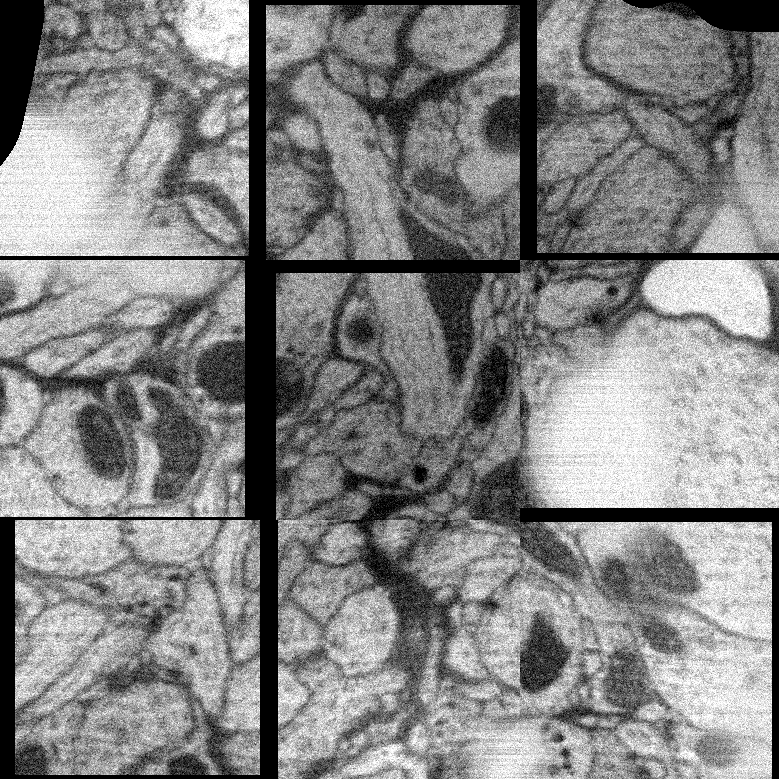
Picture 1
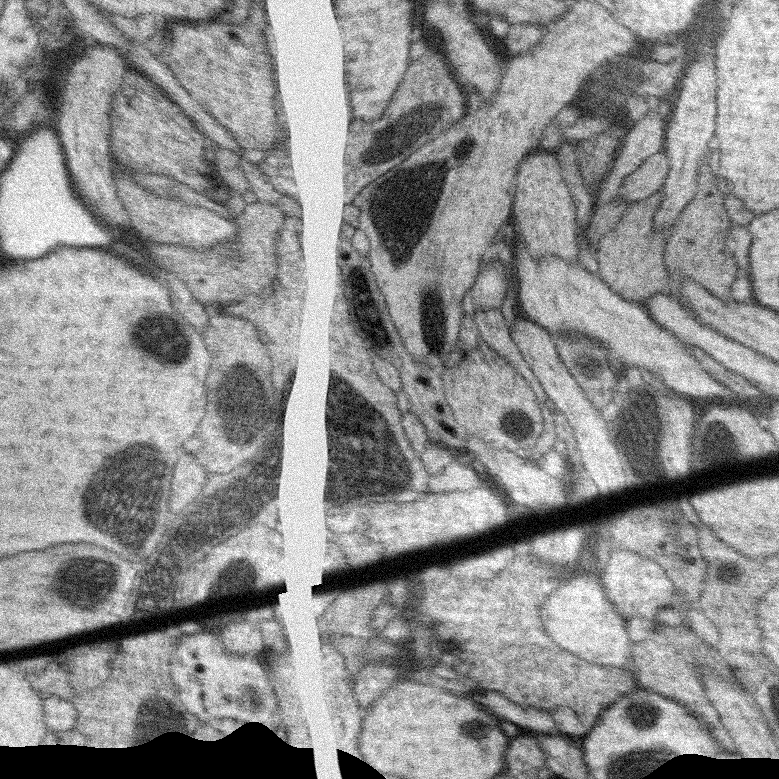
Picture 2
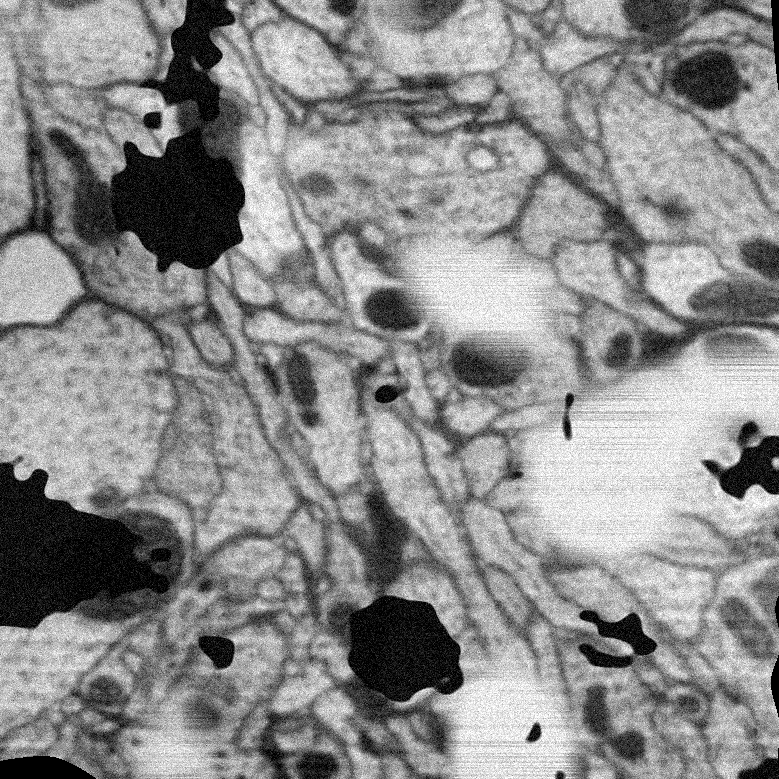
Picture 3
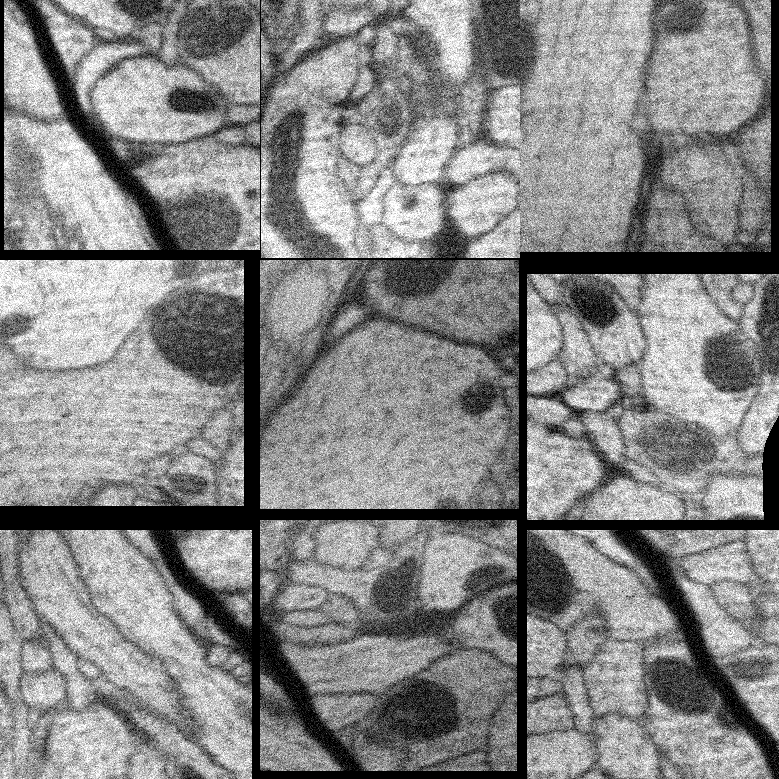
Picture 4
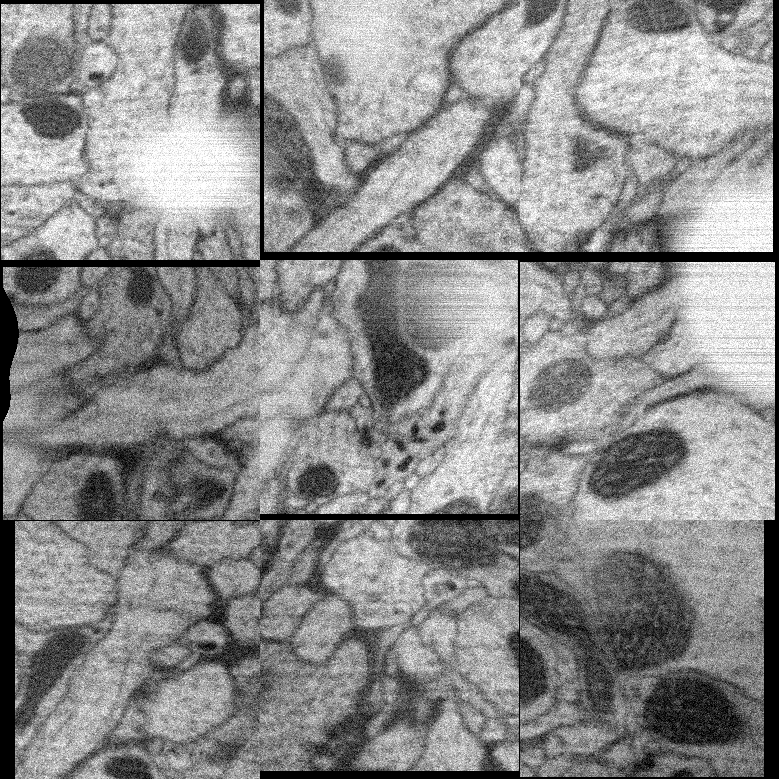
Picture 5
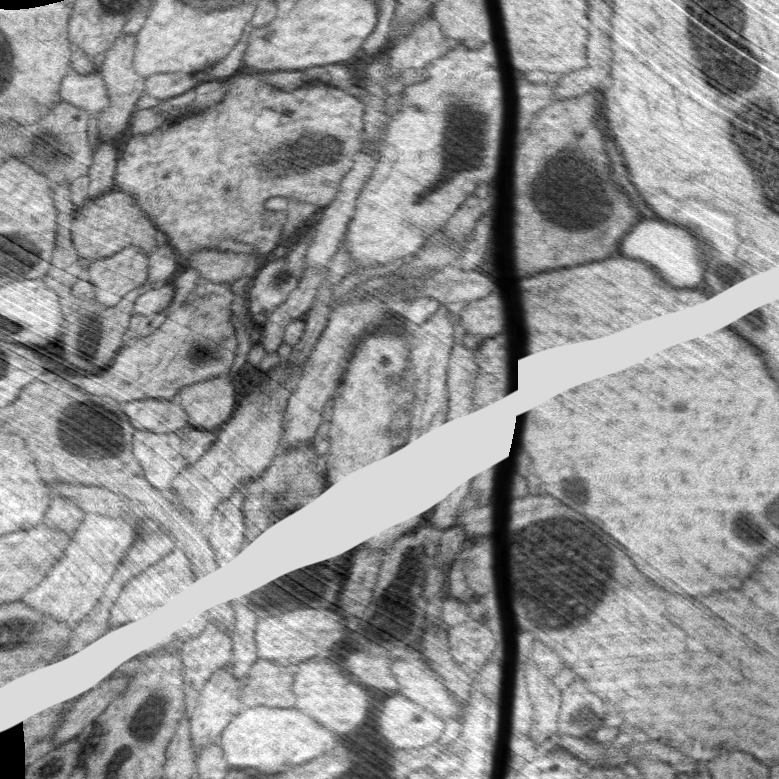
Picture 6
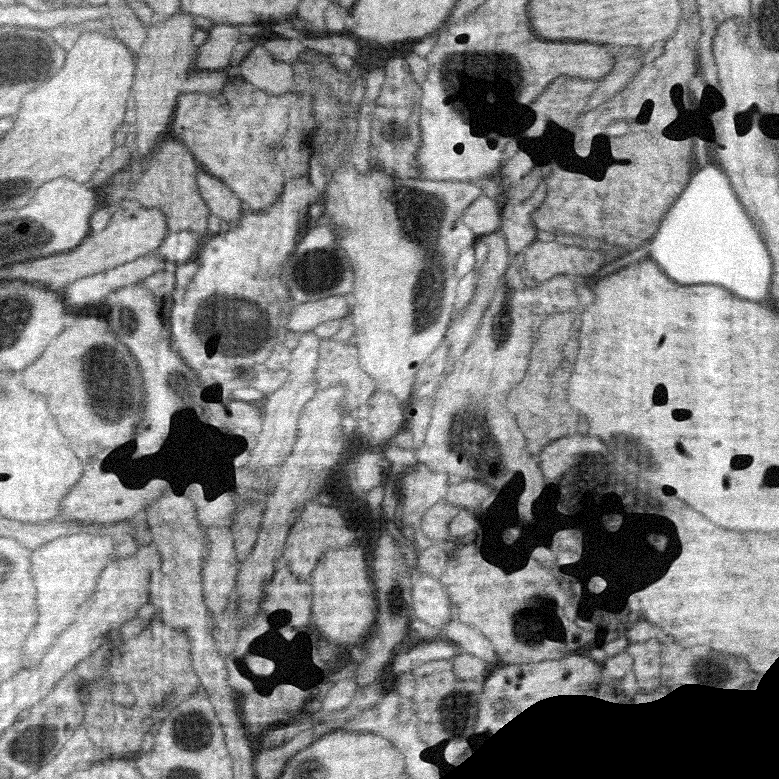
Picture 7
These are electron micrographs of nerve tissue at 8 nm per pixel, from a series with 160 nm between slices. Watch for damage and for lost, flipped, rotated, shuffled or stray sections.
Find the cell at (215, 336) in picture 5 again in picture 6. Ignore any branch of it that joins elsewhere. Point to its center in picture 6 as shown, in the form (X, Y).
(109, 223)

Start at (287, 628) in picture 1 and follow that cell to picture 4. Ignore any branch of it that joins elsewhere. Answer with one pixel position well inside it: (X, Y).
(549, 714)

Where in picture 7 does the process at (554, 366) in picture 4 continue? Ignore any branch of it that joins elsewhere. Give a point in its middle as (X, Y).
(215, 54)

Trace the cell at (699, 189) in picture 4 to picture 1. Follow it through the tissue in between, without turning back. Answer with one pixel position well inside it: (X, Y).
(584, 142)

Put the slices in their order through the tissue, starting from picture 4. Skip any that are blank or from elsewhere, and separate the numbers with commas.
4, 6, 3, 7, 1, 2, 5

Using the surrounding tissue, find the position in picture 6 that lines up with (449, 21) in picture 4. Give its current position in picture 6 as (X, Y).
(382, 548)

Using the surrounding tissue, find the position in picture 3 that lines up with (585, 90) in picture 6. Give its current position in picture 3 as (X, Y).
(58, 103)

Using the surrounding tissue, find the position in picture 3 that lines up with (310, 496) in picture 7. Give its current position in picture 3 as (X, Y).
(428, 547)

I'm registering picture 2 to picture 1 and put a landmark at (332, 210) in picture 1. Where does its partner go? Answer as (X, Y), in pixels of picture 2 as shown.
(543, 156)

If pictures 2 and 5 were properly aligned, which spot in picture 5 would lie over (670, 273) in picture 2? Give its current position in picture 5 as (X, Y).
(163, 309)

